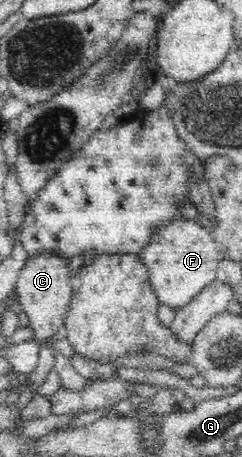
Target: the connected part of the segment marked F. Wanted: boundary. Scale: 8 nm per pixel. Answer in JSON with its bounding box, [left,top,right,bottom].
[139,213,222,311]

